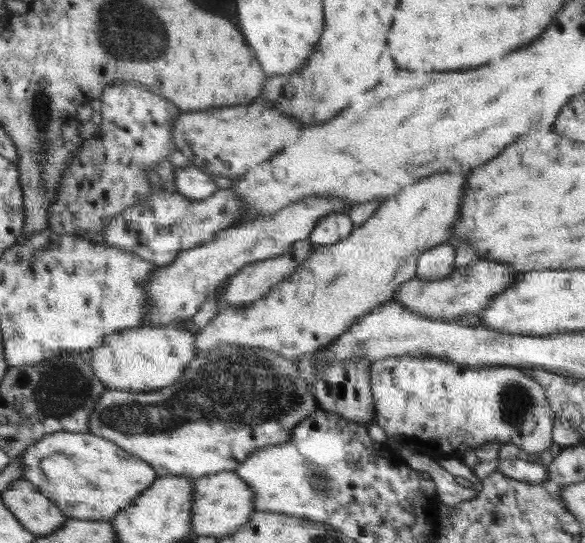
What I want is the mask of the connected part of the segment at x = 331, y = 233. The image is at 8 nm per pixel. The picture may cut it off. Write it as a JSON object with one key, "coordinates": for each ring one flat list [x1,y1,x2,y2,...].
{"coordinates":[[330,214,317,222,316,228,307,240,314,245,333,245,348,238,354,229,347,214]]}

